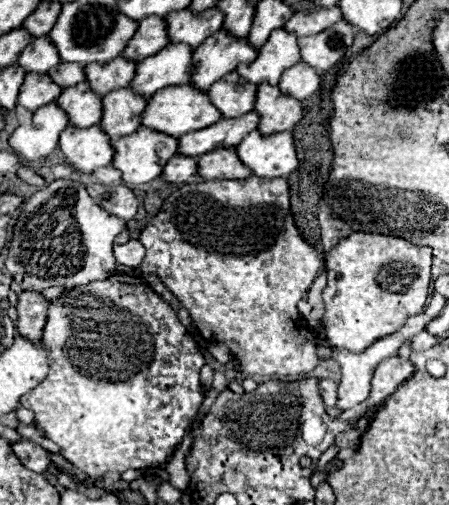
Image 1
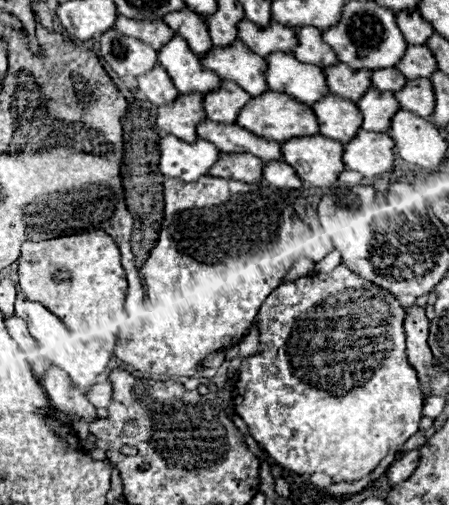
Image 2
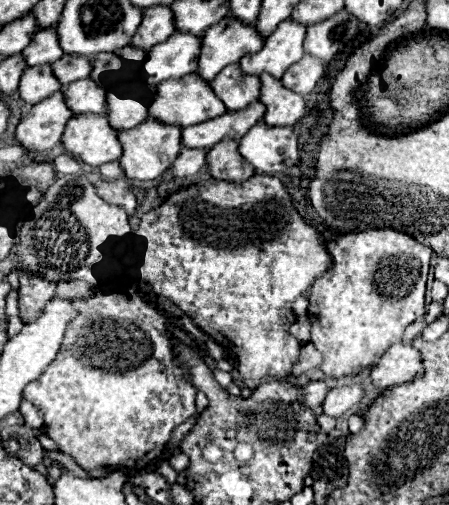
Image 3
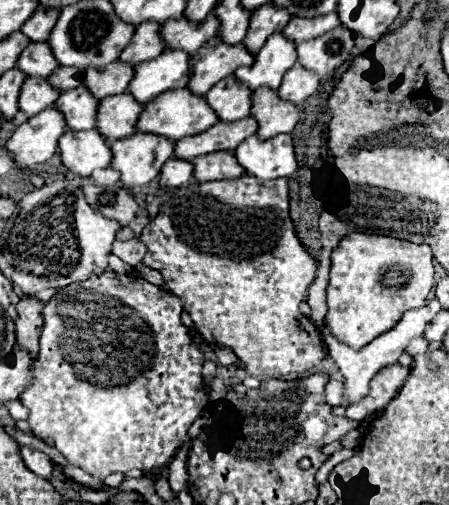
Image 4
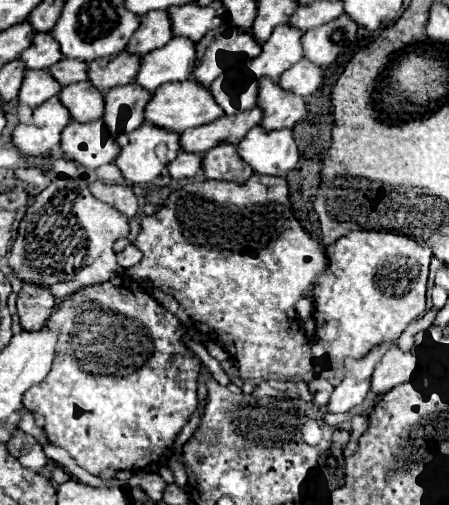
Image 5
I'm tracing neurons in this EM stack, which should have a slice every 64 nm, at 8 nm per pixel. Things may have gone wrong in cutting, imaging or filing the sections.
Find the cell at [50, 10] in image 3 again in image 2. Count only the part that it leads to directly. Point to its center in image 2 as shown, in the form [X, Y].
[415, 31]

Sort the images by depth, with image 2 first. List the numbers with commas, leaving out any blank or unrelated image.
2, 4, 1, 5, 3

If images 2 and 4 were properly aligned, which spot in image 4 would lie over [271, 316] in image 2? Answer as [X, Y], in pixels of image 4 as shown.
[173, 314]

